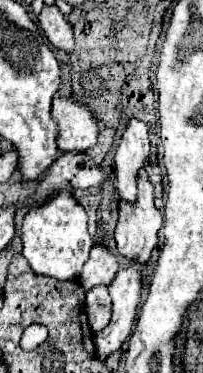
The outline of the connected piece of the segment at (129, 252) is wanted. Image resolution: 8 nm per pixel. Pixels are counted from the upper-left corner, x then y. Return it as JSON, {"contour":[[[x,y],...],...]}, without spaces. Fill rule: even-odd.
{"contour":[[[138,178],[138,204],[130,212],[130,220],[116,226],[116,248],[126,260],[148,264],[152,250],[158,246],[158,230],[162,228],[162,212],[154,206],[154,188],[148,178]]]}

